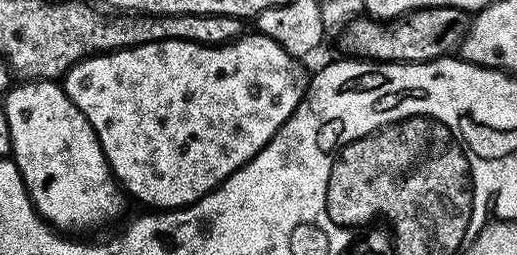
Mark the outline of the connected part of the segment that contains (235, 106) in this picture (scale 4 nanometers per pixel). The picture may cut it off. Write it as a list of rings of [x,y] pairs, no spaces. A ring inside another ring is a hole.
[[[243,34],[232,44],[222,44],[218,48],[193,44],[187,40],[161,40],[155,44],[138,44],[135,48],[122,48],[118,52],[100,52],[97,56],[88,56],[79,64],[73,64],[64,77],[64,87],[68,98],[88,118],[96,138],[106,155],[110,173],[118,181],[123,193],[127,197],[135,196],[150,210],[173,210],[175,208],[188,208],[200,198],[204,198],[210,191],[222,184],[236,170],[254,157],[259,150],[280,130],[280,126],[298,108],[302,94],[308,87],[307,77],[302,77],[302,68],[295,57],[287,52],[272,38],[261,34]]]

